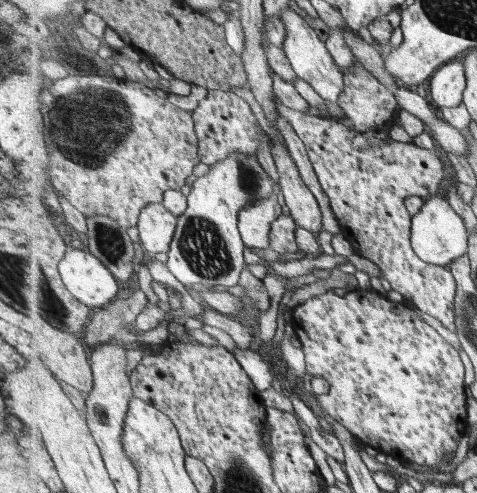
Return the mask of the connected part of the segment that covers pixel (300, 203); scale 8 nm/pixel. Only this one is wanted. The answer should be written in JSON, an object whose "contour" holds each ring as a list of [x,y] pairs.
{"contour":[[[275,138],[271,139],[271,142],[273,142],[272,153],[281,175],[281,192],[290,215],[301,228],[320,234],[323,231],[323,212],[313,192],[299,176],[297,164],[289,155],[287,147]]]}

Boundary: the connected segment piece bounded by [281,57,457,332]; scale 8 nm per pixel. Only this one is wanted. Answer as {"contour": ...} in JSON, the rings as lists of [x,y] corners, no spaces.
{"contour":[[[355,57],[353,70],[344,74],[345,88],[337,104],[345,111],[341,118],[311,116],[295,109],[283,108],[281,115],[292,125],[295,133],[303,141],[309,160],[317,174],[322,190],[330,200],[332,212],[339,222],[341,233],[351,242],[355,253],[374,262],[382,272],[382,278],[399,292],[404,299],[440,321],[449,330],[457,332],[455,316],[455,296],[457,296],[457,279],[448,267],[429,264],[424,261],[412,245],[412,218],[405,199],[420,196],[426,199],[439,192],[441,182],[446,179],[443,161],[432,149],[423,149],[414,143],[400,143],[389,138],[389,128],[394,124],[401,106],[396,96]]]}

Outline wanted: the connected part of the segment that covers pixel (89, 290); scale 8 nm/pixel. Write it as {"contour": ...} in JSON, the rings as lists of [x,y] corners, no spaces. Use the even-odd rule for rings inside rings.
{"contour":[[[70,248],[60,267],[66,287],[88,307],[98,310],[119,294],[119,280],[87,249]]]}

